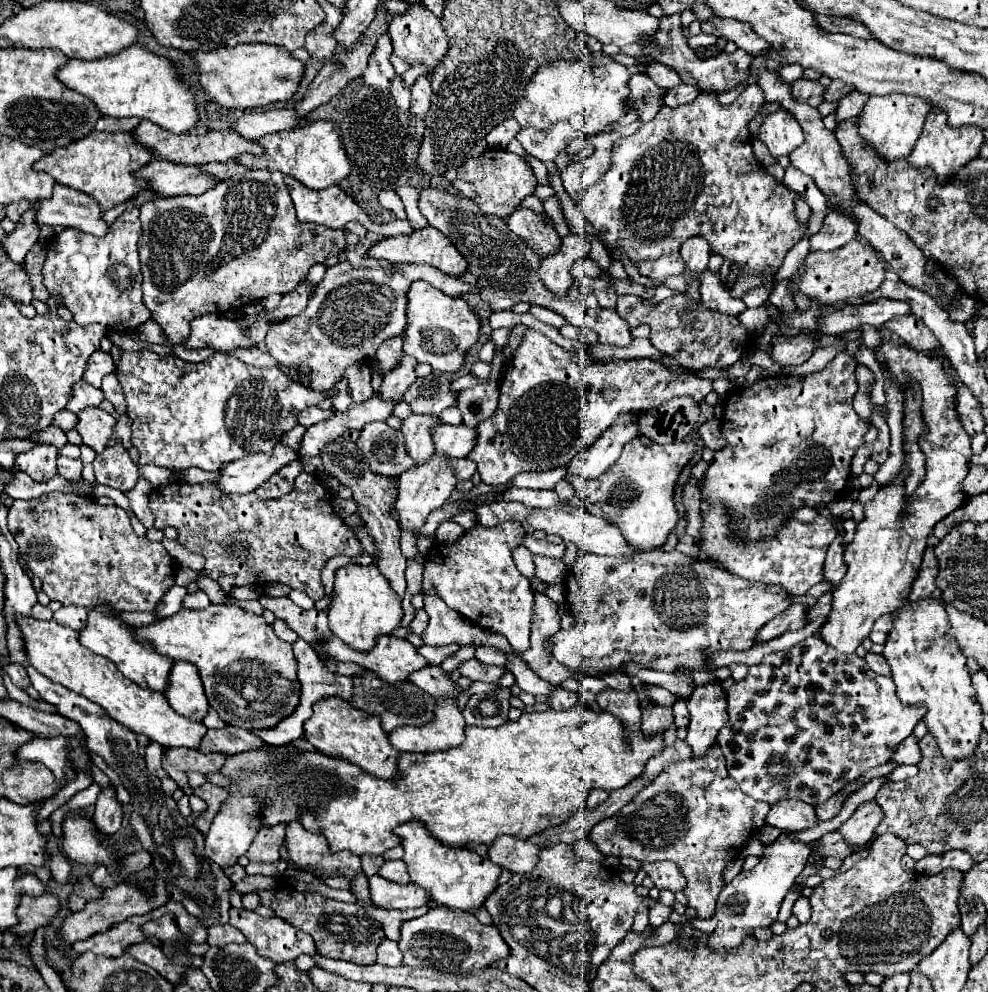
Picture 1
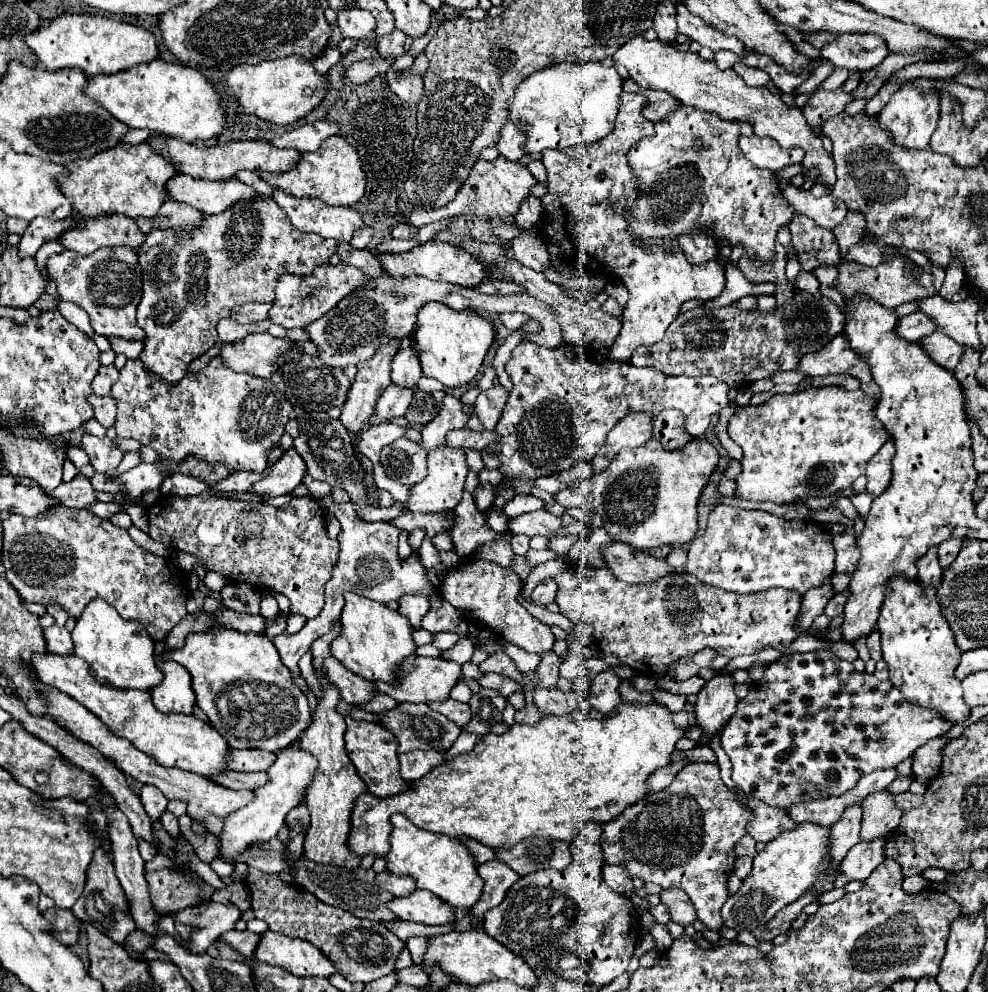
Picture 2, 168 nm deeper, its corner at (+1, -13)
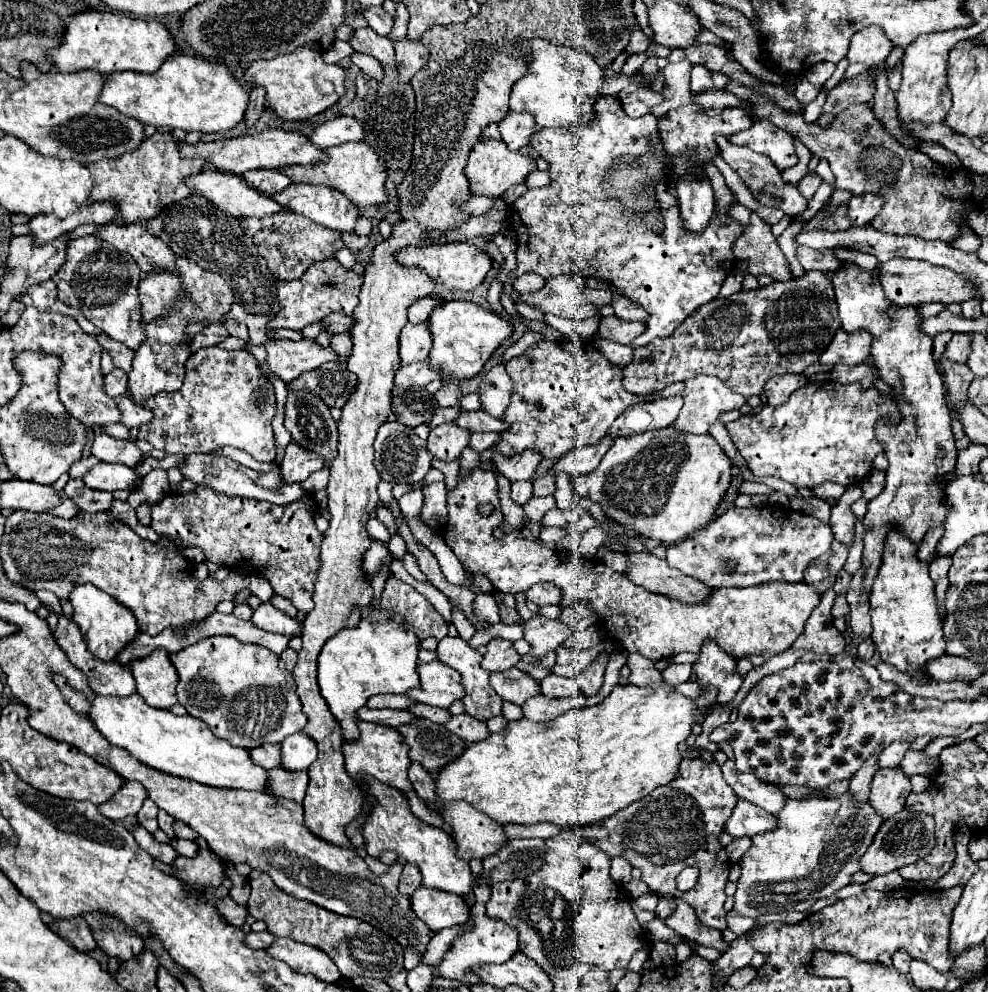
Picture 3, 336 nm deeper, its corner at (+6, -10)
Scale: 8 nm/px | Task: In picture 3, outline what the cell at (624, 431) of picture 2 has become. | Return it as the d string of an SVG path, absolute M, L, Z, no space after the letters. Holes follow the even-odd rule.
M680 396L676 398L660 398L644 404L636 404L618 416L616 424L608 430L610 436L634 436L648 430L658 430L674 424L682 408Z

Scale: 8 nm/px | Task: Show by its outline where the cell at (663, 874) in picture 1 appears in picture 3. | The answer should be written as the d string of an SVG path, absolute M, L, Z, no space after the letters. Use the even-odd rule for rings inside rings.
M678 898L678 908L676 912L666 920L666 924L676 930L682 938L694 942L694 944L700 944L700 946L710 946L710 948L716 948L720 952L726 952L728 950L728 944L722 940L722 932L716 930L716 928L708 928L704 926L696 912L682 900Z

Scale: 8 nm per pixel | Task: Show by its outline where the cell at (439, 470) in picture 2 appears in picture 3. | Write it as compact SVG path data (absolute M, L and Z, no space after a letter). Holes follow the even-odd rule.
M444 422L430 430L428 436L428 450L434 458L440 460L456 460L460 452L468 446L470 432L464 432L464 428L456 426L456 422Z

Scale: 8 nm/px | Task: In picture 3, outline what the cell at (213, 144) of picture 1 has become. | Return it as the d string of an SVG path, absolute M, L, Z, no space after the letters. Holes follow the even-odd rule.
M262 130L260 134L252 136L240 136L240 138L230 138L230 140L214 140L214 142L198 142L194 146L182 142L180 152L186 158L204 158L206 162L214 164L222 172L234 172L234 174L244 174L248 170L258 170L258 168L284 168L292 164L314 164L320 160L326 160L324 150L316 148L304 134L298 132L286 132L286 130Z

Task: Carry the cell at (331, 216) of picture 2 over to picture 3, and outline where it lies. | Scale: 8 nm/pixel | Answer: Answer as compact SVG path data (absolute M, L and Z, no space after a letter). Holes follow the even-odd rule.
M290 184L272 198L284 208L338 232L352 232L358 218L358 206L328 186Z

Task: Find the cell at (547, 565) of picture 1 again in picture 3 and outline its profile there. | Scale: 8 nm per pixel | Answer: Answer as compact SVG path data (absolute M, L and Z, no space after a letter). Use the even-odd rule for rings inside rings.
M536 584L526 592L526 596L540 608L548 604L560 604L560 588L554 584Z

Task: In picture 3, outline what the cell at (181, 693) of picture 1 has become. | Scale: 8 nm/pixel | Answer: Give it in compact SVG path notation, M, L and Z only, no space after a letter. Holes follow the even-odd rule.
M156 648L156 652L146 658L132 660L130 670L136 678L138 694L152 708L170 708L176 704L176 684L178 672L172 666L168 652Z

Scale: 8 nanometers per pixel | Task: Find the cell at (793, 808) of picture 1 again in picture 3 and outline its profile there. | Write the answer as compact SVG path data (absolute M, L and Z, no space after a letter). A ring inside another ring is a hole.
M740 798L732 816L728 818L728 824L724 830L734 838L740 838L740 836L752 838L756 834L770 832L772 828L776 828L776 816L772 816L766 810L762 810L760 806Z

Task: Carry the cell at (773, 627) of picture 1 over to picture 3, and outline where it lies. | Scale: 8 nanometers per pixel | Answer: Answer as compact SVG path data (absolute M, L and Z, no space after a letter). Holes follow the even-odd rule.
M834 540L832 548L808 566L808 570L804 572L804 582L814 586L818 592L826 592L834 584L836 574L842 570L846 558L848 558L848 546Z

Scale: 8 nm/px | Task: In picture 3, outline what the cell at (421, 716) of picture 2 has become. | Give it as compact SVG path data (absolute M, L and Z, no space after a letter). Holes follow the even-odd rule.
M424 718L418 726L400 726L398 732L410 744L410 760L418 762L430 774L440 772L444 766L458 760L460 750L466 750L466 744L448 732L448 728L436 726Z

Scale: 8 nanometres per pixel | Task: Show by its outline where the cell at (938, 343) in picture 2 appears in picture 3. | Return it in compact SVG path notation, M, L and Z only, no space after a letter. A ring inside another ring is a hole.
M954 334L944 350L944 356L952 362L966 362L970 356L970 344L972 340L968 334Z

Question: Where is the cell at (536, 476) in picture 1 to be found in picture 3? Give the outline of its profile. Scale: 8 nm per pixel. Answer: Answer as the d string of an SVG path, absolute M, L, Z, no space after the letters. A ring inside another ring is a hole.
M606 436L604 440L600 440L600 444L588 444L588 448L574 448L568 456L562 456L554 466L552 466L552 474L556 472L566 472L570 478L576 474L586 474L592 472L600 460L604 458L604 454L610 450L610 446L614 444L612 436Z

